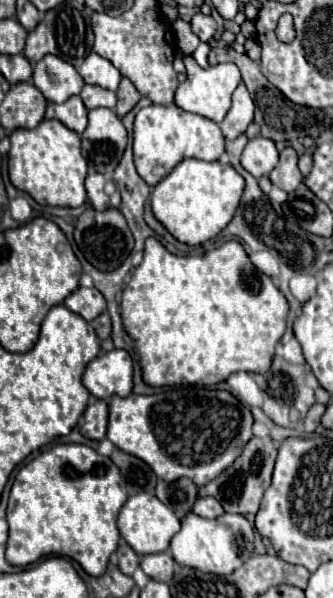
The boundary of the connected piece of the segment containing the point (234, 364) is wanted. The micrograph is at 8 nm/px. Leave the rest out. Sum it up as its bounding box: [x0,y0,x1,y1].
[121,237,287,387]

